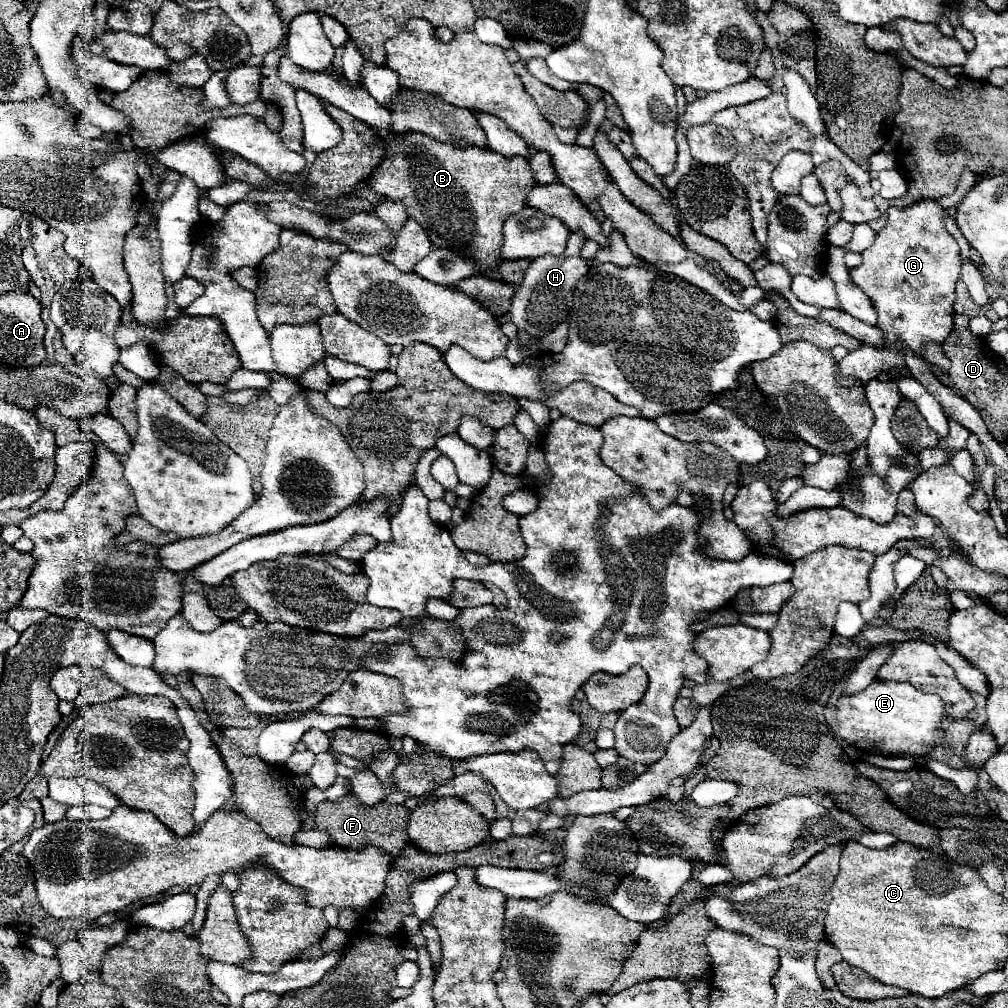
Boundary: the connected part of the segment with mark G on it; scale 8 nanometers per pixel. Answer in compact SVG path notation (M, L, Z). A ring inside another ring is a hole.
M922 199L910 207L904 207L904 209L898 209L898 207L888 209L886 227L876 235L874 245L862 253L862 265L858 265L850 271L852 283L858 285L868 295L874 309L878 311L878 329L884 333L884 345L874 347L874 345L864 343L856 351L850 351L838 363L836 381L840 387L842 385L852 387L856 383L866 387L880 373L906 367L906 361L904 361L906 355L904 355L902 345L908 345L908 349L920 357L926 343L938 343L940 345L950 335L952 317L954 317L954 309L952 309L954 285L960 279L962 259L960 259L960 247L958 247L956 239L946 231L946 225L944 225L944 219L948 215L952 215L952 209L946 209L932 199Z

